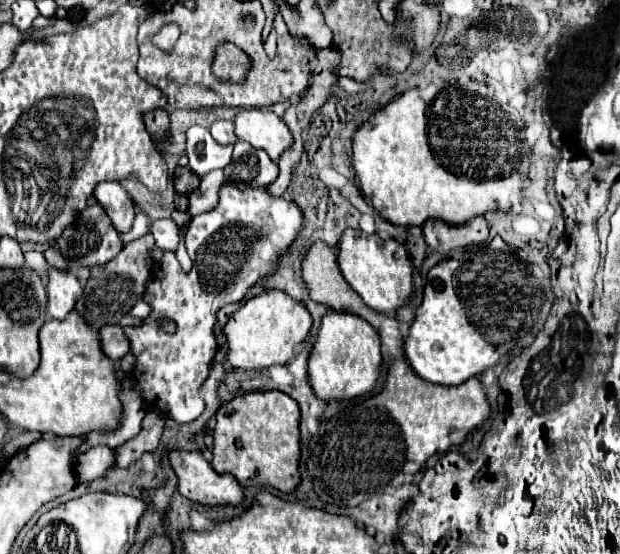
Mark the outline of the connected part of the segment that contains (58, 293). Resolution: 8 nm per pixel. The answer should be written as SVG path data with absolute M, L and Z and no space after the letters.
M55 267L49 269L47 281L47 315L53 319L65 319L69 311L73 311L77 299L83 295L81 283L69 271L59 271Z

